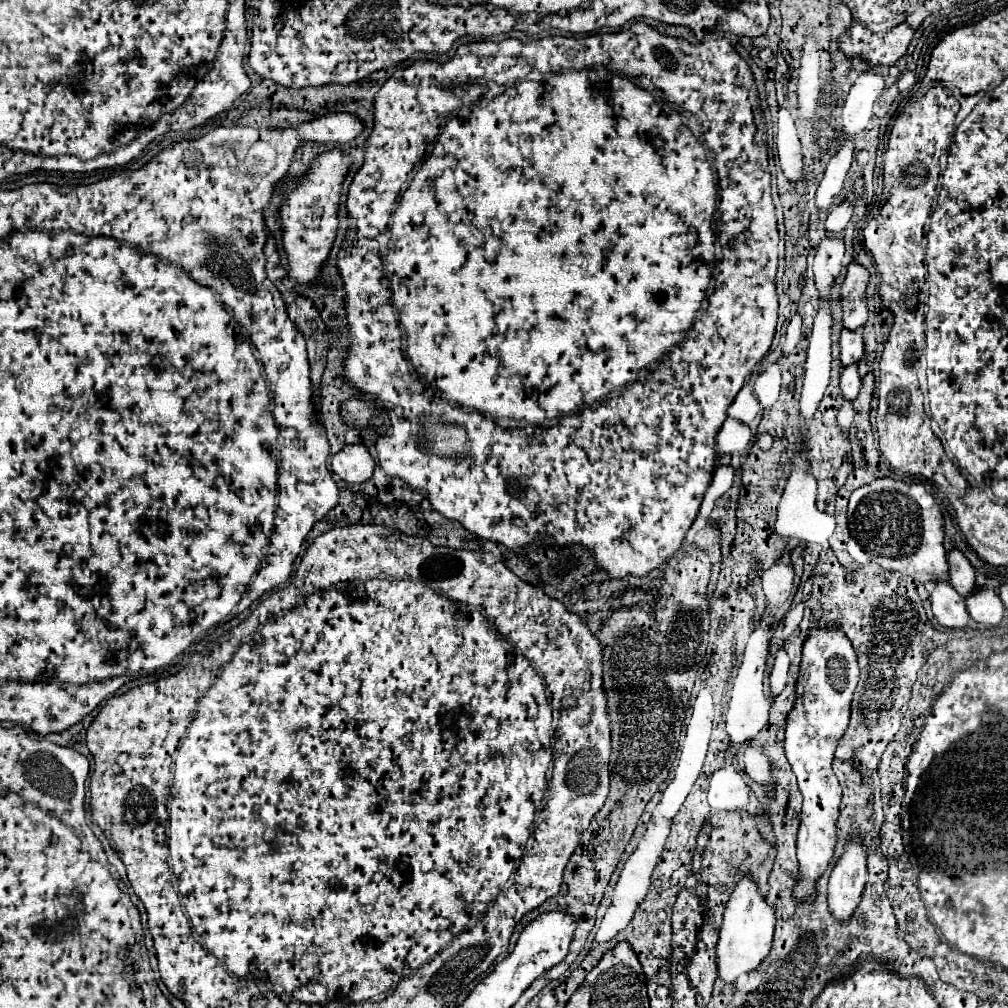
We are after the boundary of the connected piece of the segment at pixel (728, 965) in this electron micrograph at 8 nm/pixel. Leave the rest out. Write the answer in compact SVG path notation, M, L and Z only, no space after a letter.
M745 876L737 882L727 906L721 926L721 938L717 944L717 970L723 982L737 982L747 972L755 970L771 950L771 938L775 928L775 908L767 904L765 896L757 888L753 876Z

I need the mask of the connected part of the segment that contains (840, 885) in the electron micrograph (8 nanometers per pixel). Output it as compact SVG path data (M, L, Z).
M851 838L845 854L835 864L829 878L829 910L835 920L849 924L867 882L867 858L861 840Z

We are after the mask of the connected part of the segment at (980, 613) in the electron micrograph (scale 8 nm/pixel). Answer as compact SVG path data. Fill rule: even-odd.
M987 586L975 588L975 592L965 598L965 606L969 616L975 622L981 622L987 626L997 626L1005 618L1005 606L1001 598L995 594L995 590Z

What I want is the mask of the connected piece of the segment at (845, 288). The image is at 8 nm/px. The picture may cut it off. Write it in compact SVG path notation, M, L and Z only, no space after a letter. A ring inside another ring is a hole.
M851 262L847 266L847 276L841 284L841 308L843 308L843 328L859 330L867 322L867 298L865 290L869 284L869 272Z

